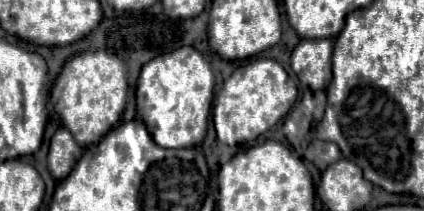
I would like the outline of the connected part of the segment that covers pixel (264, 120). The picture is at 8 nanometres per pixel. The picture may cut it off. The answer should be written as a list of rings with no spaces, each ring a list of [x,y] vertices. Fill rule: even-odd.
[[[270,58],[254,60],[246,66],[234,70],[234,74],[224,82],[218,98],[214,100],[214,126],[218,132],[218,140],[232,146],[232,132],[234,142],[244,144],[256,140],[268,128],[272,128],[280,118],[288,114],[297,100],[298,91],[294,80],[286,74],[286,70]]]

